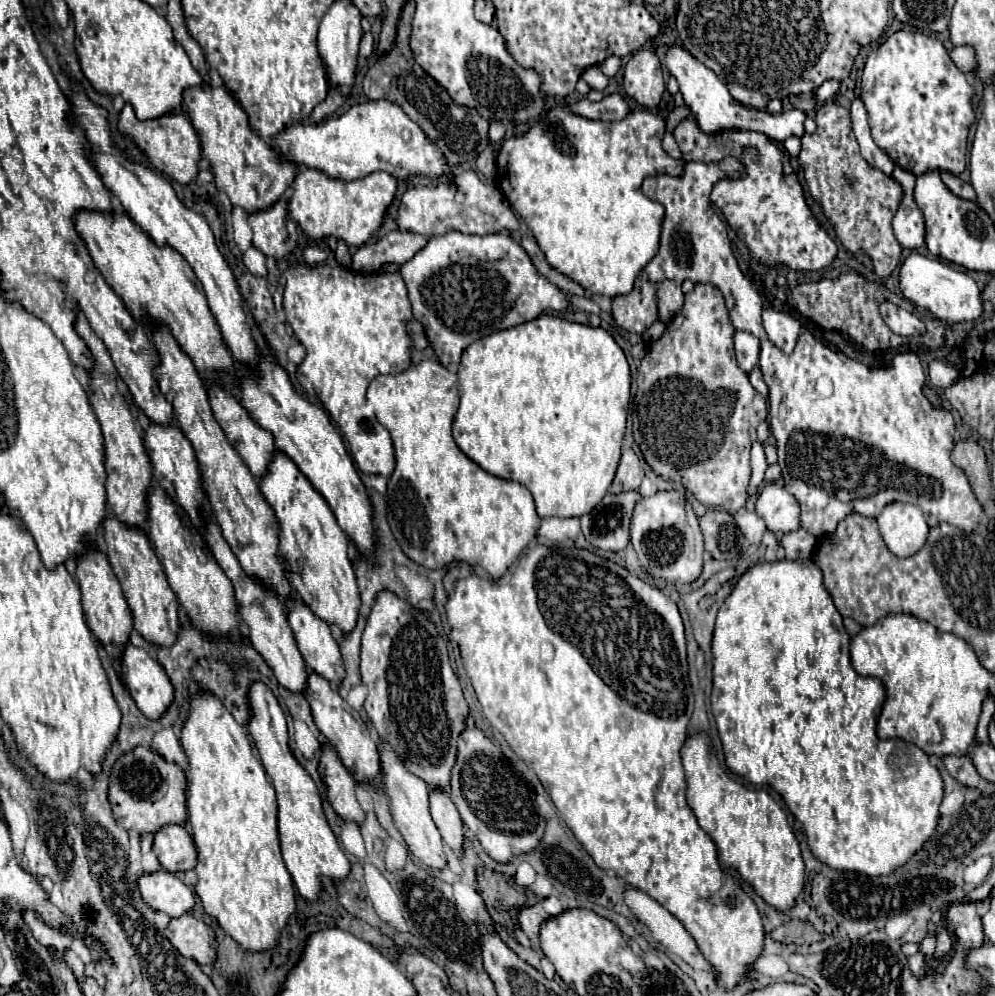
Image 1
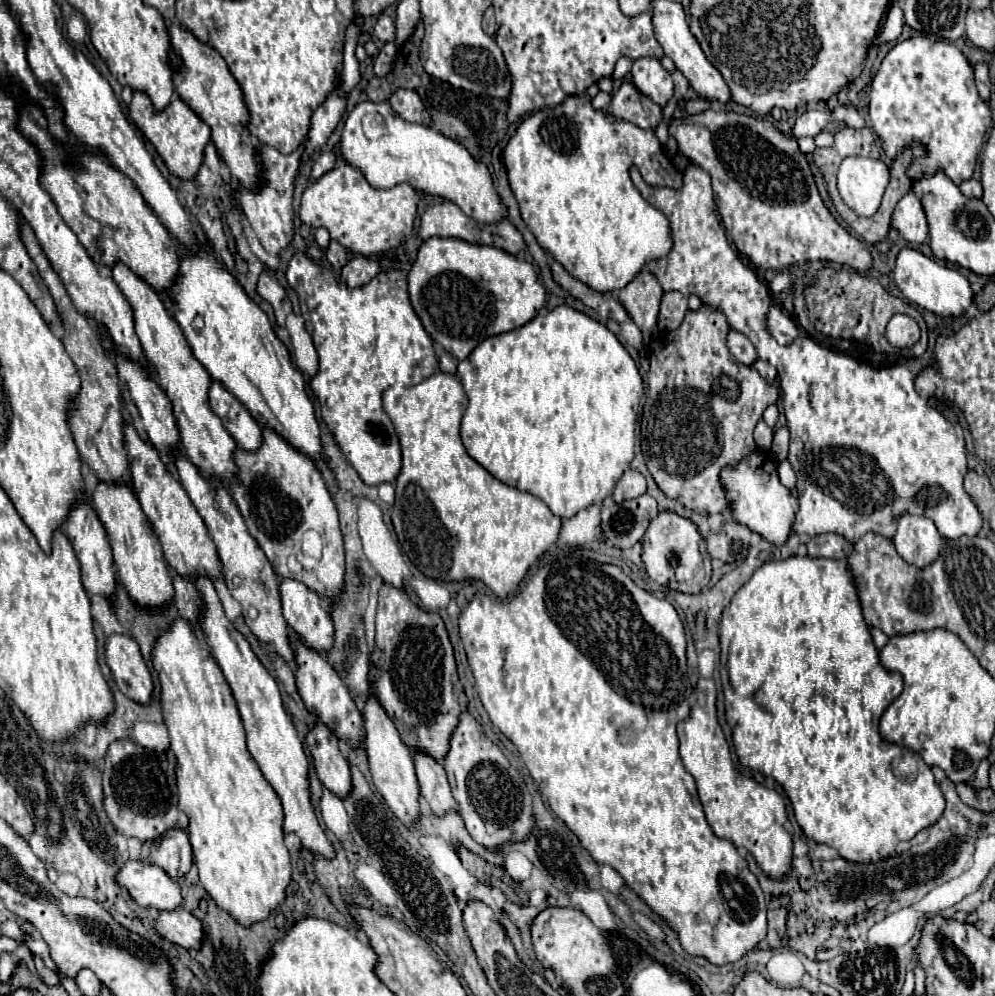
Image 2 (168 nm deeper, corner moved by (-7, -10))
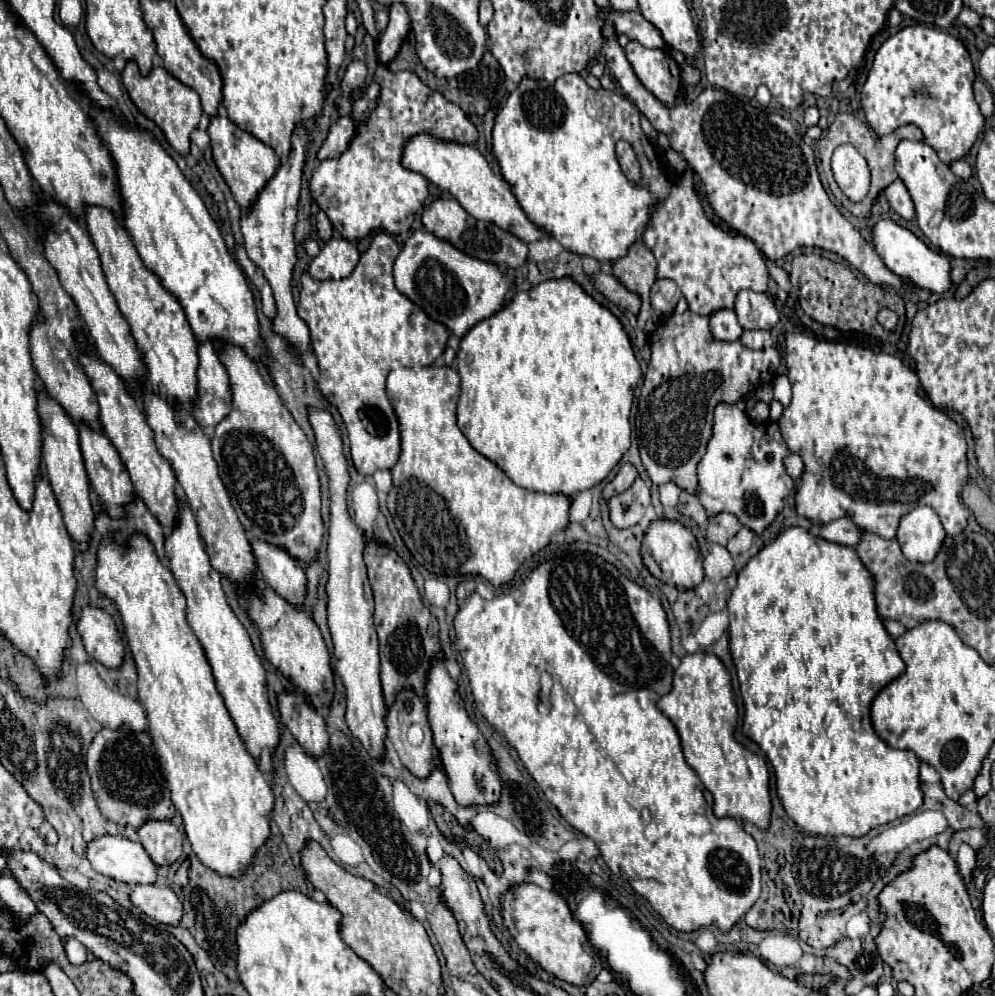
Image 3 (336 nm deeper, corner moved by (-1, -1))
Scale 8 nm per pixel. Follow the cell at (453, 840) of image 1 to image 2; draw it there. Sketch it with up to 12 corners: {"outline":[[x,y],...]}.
{"outline":[[416,753],[422,797],[432,813],[456,811],[442,763]]}

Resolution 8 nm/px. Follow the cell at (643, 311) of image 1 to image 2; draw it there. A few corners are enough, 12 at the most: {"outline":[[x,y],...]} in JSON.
{"outline":[[650,271],[618,291],[618,299],[640,331],[650,337],[662,287]]}

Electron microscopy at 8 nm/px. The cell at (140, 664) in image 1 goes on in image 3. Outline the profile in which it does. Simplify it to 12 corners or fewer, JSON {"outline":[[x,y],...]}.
{"outline":[[82,606],[76,630],[90,658],[118,668],[124,646],[110,614]]}

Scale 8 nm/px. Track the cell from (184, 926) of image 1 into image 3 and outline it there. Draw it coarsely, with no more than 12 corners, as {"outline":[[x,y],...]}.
{"outline":[[136,884],[130,900],[146,916],[176,926],[182,906],[164,884]]}

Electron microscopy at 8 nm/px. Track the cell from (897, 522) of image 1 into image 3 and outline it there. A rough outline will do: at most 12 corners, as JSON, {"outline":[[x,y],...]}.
{"outline":[[932,506],[904,514],[896,538],[908,560],[932,562],[944,526]]}

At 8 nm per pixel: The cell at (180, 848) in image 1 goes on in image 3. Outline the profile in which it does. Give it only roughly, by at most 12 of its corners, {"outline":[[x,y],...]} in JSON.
{"outline":[[148,820],[138,838],[156,866],[182,854],[182,834],[168,820]]}

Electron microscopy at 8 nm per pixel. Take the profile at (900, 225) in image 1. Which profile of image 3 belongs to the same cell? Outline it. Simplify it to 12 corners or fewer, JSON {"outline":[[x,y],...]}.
{"outline":[[896,178],[886,190],[890,208],[912,220],[914,202]]}

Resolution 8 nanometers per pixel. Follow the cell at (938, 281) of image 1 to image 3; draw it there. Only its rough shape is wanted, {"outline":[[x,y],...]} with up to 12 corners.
{"outline":[[878,220],[882,262],[918,288],[946,292],[950,262],[894,220]]}

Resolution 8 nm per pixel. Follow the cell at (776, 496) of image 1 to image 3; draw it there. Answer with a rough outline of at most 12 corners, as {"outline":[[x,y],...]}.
{"outline":[[714,408],[696,466],[710,518],[762,534],[794,480],[778,422]]}

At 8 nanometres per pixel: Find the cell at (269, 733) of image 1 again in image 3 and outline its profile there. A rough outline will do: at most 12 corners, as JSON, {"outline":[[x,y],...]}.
{"outline":[[178,500],[168,568],[248,752],[280,736],[266,672]]}

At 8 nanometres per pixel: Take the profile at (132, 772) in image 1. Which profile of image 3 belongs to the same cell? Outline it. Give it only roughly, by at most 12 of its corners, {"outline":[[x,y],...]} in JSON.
{"outline":[[102,728],[86,768],[98,808],[138,830],[174,816],[148,732]]}

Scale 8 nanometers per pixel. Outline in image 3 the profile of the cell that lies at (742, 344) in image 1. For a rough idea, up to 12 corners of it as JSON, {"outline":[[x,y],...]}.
{"outline":[[734,310],[710,314],[714,338],[734,342],[744,332]]}

